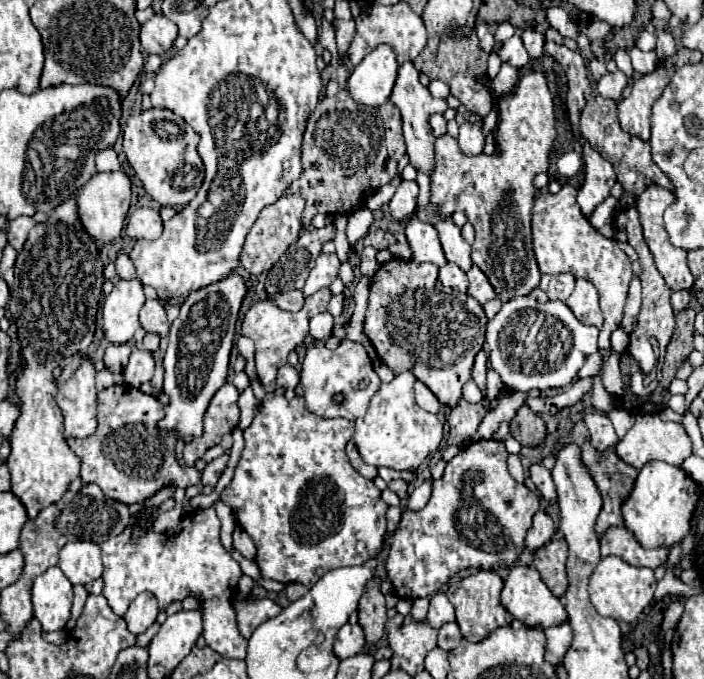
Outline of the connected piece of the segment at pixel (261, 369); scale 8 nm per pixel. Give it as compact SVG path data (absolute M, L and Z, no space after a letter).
M320 289L320 291L316 291L314 295L310 295L306 299L304 307L298 313L284 313L286 317L274 317L274 303L270 303L270 301L258 301L246 313L246 317L242 321L242 335L250 337L256 345L256 351L254 351L256 373L258 373L258 379L260 379L260 383L264 385L264 389L268 393L274 393L274 389L276 389L276 371L278 371L278 367L286 365L288 353L296 347L300 347L304 337L308 335L310 317L316 315L316 313L324 313L330 297L332 297L330 289Z

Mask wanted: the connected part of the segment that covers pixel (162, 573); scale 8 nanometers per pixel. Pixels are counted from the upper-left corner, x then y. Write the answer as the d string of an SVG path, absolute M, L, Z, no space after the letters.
M214 507L196 509L194 513L184 515L182 523L176 529L170 529L170 533L146 531L146 537L132 539L132 531L128 527L122 535L108 539L100 547L104 559L102 579L106 583L102 595L116 615L122 617L128 611L128 605L142 591L154 593L160 609L166 609L176 599L182 601L184 597L194 595L204 611L202 635L208 647L226 659L246 657L246 639L240 635L236 611L232 607L242 569L240 563L222 547L220 519Z

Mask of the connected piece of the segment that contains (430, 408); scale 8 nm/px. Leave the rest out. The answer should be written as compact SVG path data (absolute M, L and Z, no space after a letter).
M416 381L414 385L414 393L416 393L416 403L428 411L428 413L438 413L440 411L440 401L436 399L436 395L422 383L422 381Z

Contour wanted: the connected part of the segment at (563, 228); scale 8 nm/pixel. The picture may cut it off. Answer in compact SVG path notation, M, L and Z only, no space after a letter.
M564 185L556 195L538 193L532 209L532 239L534 253L542 273L572 273L576 279L586 279L594 283L600 293L600 309L604 313L604 325L600 327L600 351L610 351L610 333L620 327L624 305L628 297L628 287L632 281L632 261L618 247L614 239L598 233L592 223L582 215L576 203L576 189Z

